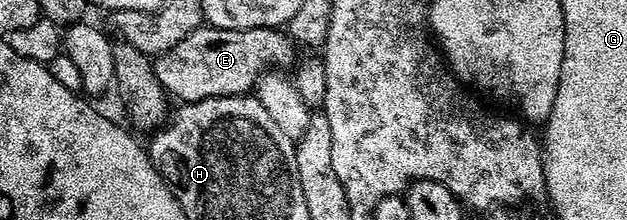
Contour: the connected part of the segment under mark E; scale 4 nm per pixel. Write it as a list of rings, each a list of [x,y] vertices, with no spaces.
[[[206,24],[198,30],[189,32],[181,44],[169,48],[169,52],[158,55],[154,59],[153,69],[155,76],[172,99],[180,98],[180,103],[200,102],[210,98],[237,98],[254,91],[255,83],[262,74],[268,73],[272,68],[287,68],[296,61],[297,47],[282,29],[253,28],[252,30],[218,30],[215,26]]]

